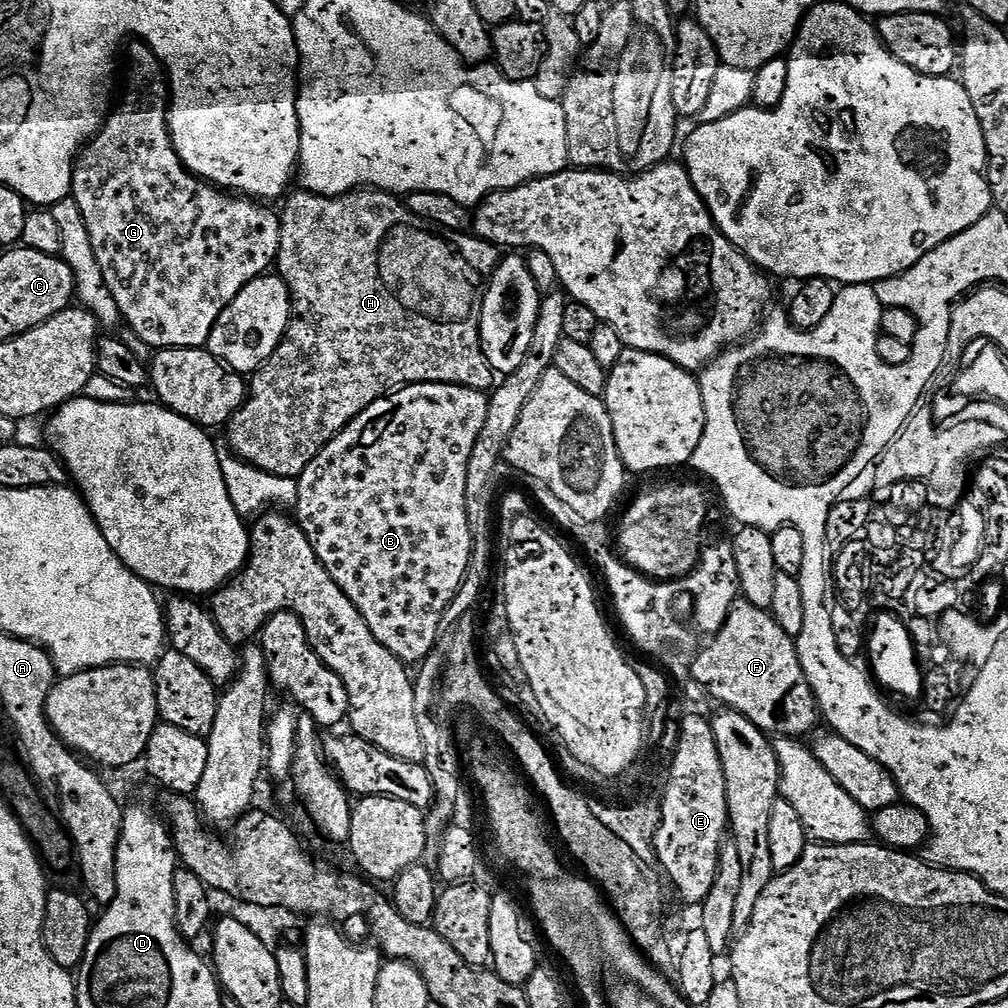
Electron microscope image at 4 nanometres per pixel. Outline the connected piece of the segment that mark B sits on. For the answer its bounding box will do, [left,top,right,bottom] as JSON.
[294,384,488,666]

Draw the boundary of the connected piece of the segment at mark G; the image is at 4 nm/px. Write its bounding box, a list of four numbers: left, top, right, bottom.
[70,42,280,349]

